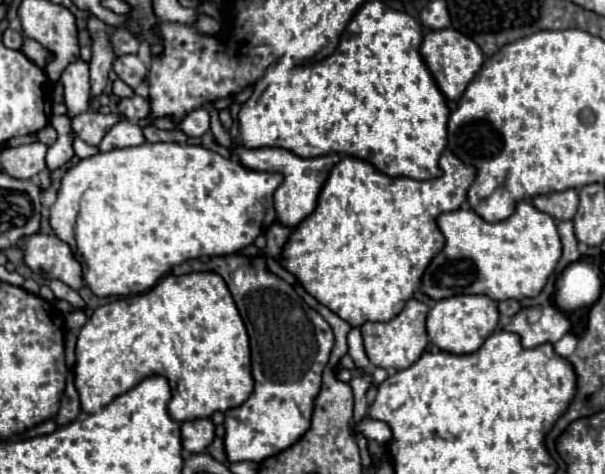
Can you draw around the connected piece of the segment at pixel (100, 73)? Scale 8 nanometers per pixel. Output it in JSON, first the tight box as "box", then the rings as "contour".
{"box":[88,16,116,110],"contour":[[[88,16],[88,30],[92,38],[92,58],[90,58],[90,80],[92,80],[92,110],[96,96],[106,88],[108,84],[108,72],[112,70],[112,62],[116,58],[112,42],[110,42],[110,30],[112,26],[104,24],[96,16]]]}

